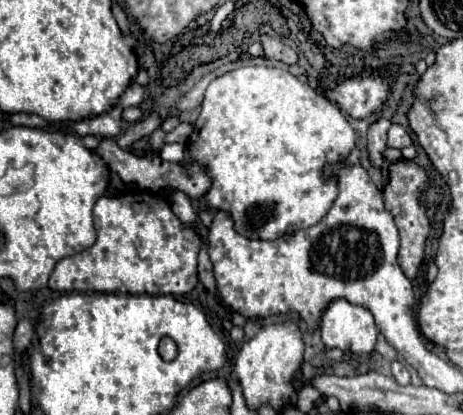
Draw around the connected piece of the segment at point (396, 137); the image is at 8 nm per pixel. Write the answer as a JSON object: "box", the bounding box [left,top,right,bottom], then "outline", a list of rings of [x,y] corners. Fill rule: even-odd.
{"box":[386,124,410,148],"outline":[[[392,124],[390,130],[388,130],[388,142],[386,142],[390,148],[404,148],[404,146],[410,146],[410,136],[406,134],[406,130],[398,124]]]}

